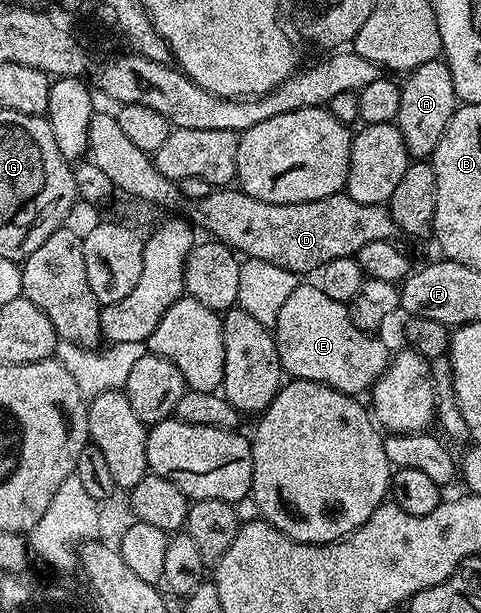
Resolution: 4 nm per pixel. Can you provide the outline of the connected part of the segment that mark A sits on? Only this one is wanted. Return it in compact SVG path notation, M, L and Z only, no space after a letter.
M436 60L429 64L421 64L410 71L406 78L407 82L402 83L401 108L397 125L407 145L408 155L415 160L427 160L435 153L437 144L457 109L453 76L446 61Z

